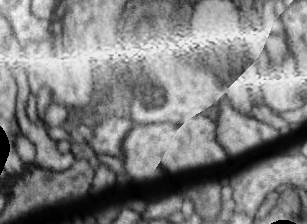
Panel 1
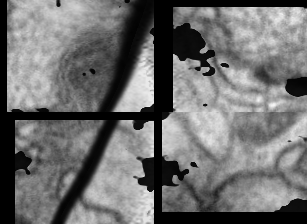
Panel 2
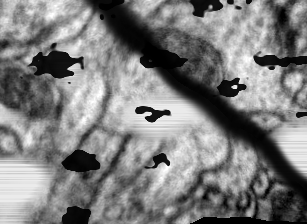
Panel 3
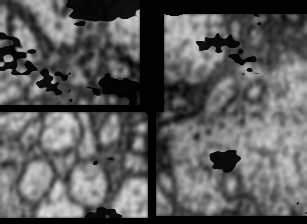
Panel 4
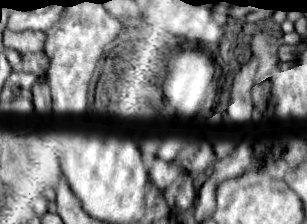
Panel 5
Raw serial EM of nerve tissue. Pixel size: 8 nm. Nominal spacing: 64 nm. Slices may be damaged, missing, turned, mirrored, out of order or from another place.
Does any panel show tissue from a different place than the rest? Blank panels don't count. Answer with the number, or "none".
4

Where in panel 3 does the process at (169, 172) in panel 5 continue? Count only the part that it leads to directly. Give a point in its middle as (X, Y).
(135, 154)

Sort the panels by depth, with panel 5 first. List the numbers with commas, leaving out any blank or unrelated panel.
5, 1, 2, 3

